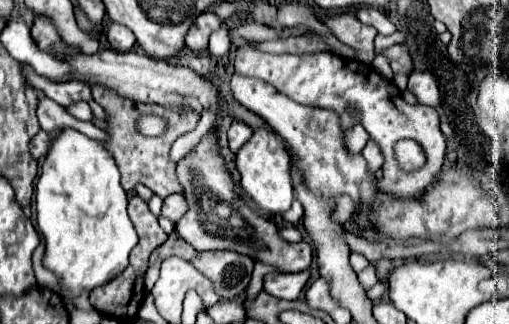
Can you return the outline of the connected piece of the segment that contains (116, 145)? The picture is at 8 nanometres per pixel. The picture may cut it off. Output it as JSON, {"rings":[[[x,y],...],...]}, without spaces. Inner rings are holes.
{"rings":[[[91,82],[91,94],[93,94],[93,100],[105,110],[107,114],[107,136],[109,140],[103,142],[105,150],[111,152],[111,156],[115,158],[117,162],[117,168],[121,172],[121,186],[127,190],[127,192],[135,192],[135,186],[137,184],[145,184],[153,194],[157,194],[159,198],[167,198],[169,194],[173,192],[179,192],[183,194],[181,190],[181,184],[177,182],[177,162],[173,162],[169,158],[169,150],[171,150],[171,144],[185,132],[191,132],[193,126],[197,124],[199,120],[199,114],[195,110],[167,110],[163,106],[155,106],[155,104],[139,104],[135,100],[129,100],[125,96],[119,96],[117,92],[101,86],[101,84],[95,84]],[[139,114],[159,114],[159,116],[165,116],[169,120],[169,128],[163,136],[157,136],[157,138],[149,138],[149,136],[141,136],[135,128],[135,120],[139,118]]]}

